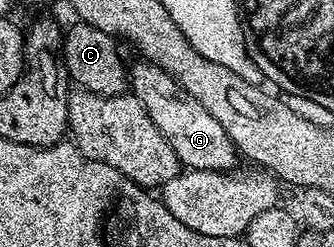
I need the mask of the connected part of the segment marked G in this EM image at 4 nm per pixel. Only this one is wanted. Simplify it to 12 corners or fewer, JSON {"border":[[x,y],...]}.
{"border":[[149,60],[131,95],[189,170],[234,171],[223,126]]}

